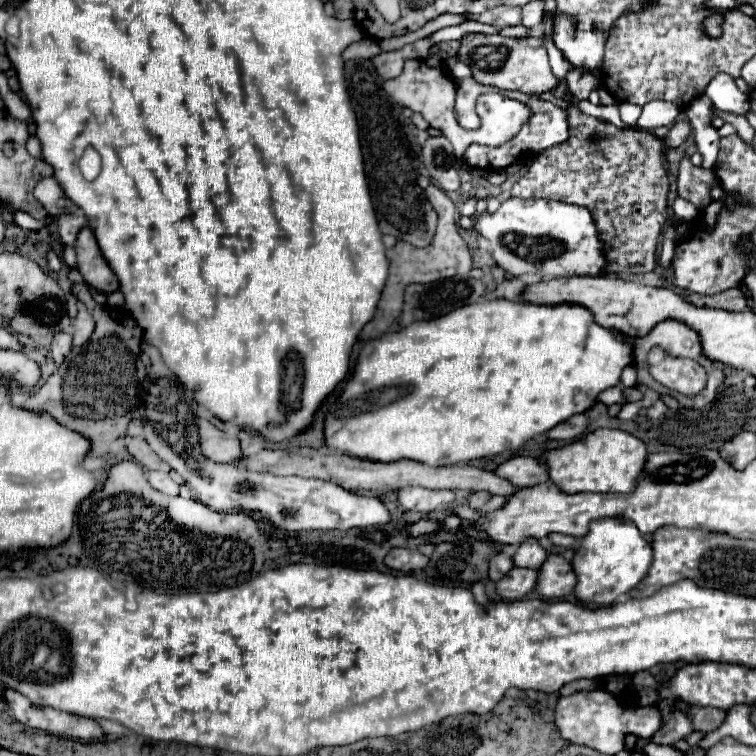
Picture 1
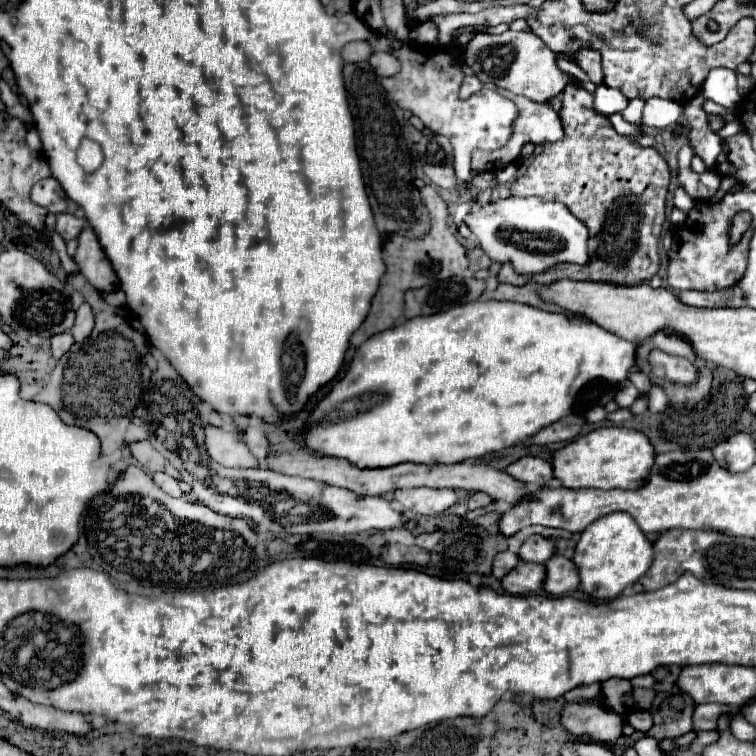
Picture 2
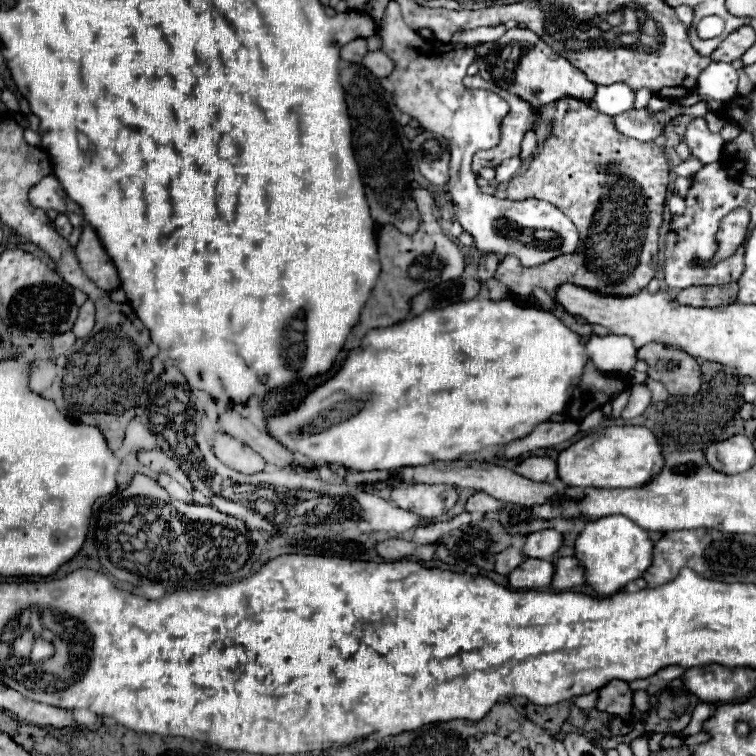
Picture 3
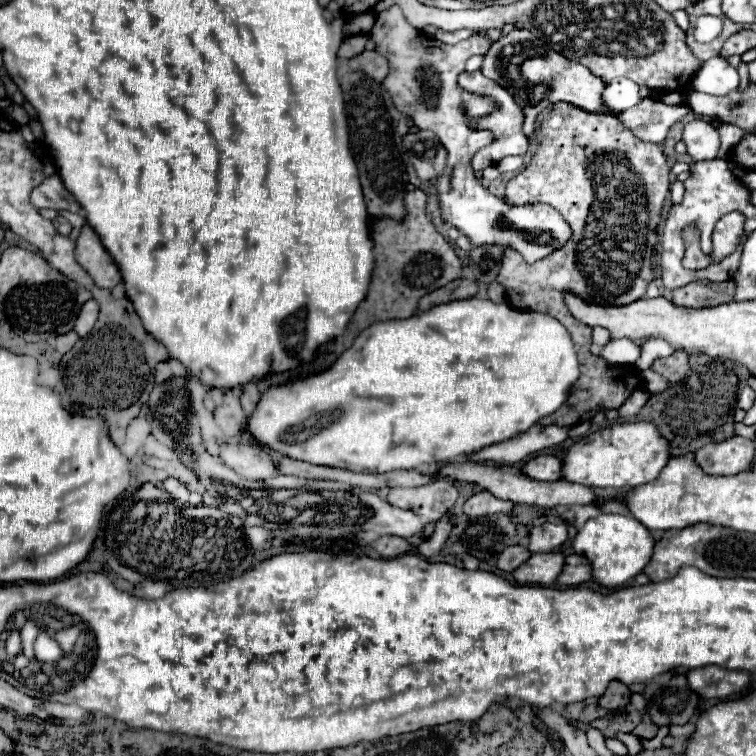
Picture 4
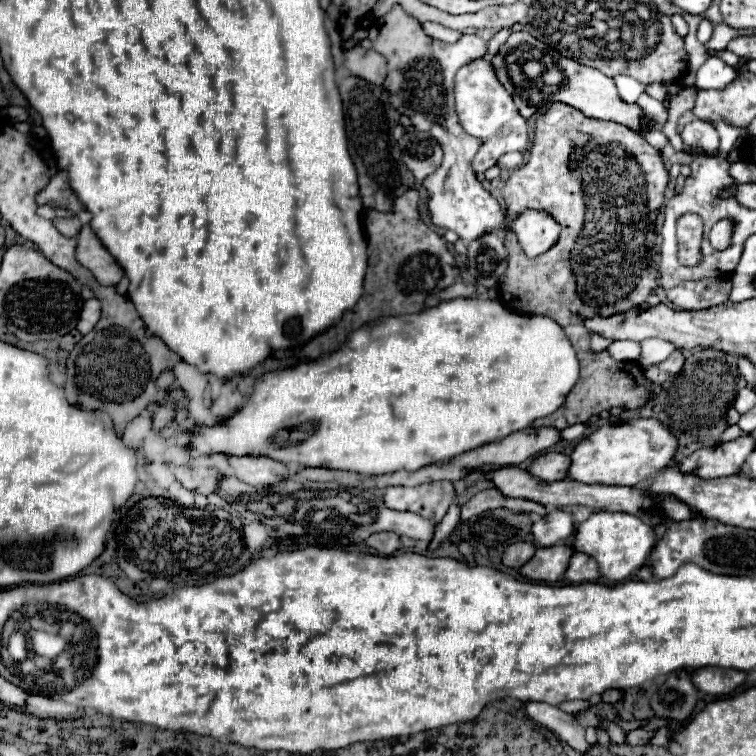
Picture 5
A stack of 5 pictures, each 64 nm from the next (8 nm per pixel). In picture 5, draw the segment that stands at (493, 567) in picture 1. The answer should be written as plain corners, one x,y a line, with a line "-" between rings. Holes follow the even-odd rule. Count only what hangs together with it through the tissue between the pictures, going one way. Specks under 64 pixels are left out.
528,542
510,544
502,554
502,564
508,568
520,568
528,562
528,558
534,556
534,552
536,552
534,544
528,544

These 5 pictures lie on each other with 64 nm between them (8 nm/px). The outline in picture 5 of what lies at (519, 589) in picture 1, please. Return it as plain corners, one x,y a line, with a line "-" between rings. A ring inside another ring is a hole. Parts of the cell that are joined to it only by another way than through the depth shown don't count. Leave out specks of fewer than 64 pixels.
550,546
550,548
538,548
534,558
530,558
522,568
520,574
530,580
546,580
556,582
562,578
564,570
568,568
568,560
574,554
568,546

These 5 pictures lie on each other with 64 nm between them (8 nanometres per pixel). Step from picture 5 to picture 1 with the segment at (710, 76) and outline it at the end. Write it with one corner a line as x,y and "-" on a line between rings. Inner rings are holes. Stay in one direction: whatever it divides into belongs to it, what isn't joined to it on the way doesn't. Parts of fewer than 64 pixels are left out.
716,74
710,82
710,86
706,88
706,96
722,112
730,112
730,114
738,114
738,116
746,116
750,112
748,94
738,90
738,86
736,86
734,78
730,78
730,74

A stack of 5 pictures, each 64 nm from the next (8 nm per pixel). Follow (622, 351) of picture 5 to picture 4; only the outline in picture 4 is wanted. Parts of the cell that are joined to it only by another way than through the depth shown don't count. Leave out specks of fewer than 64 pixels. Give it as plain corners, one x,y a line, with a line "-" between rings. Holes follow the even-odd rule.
630,338
608,340
600,352
600,358
612,366
632,366
640,358
640,346

